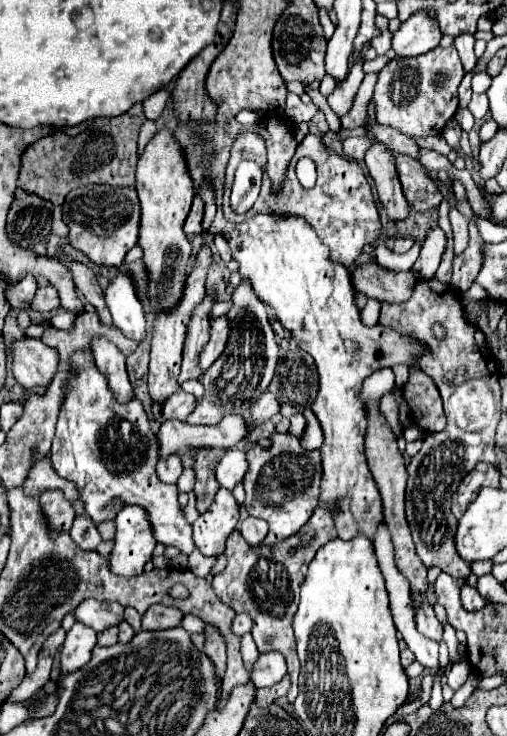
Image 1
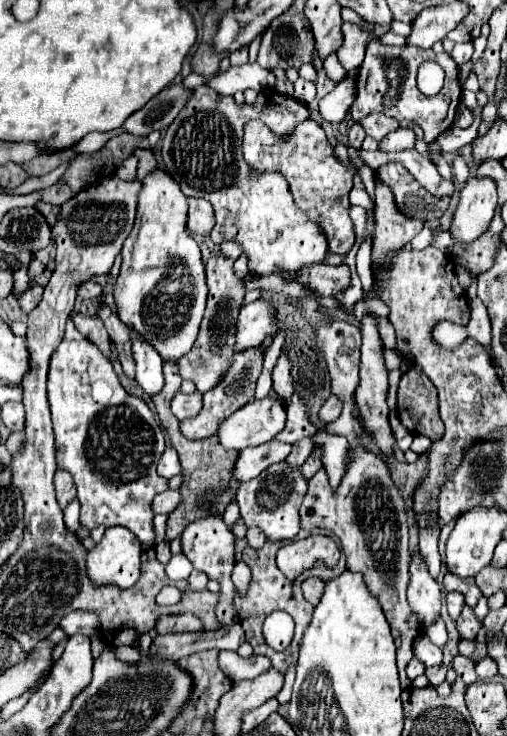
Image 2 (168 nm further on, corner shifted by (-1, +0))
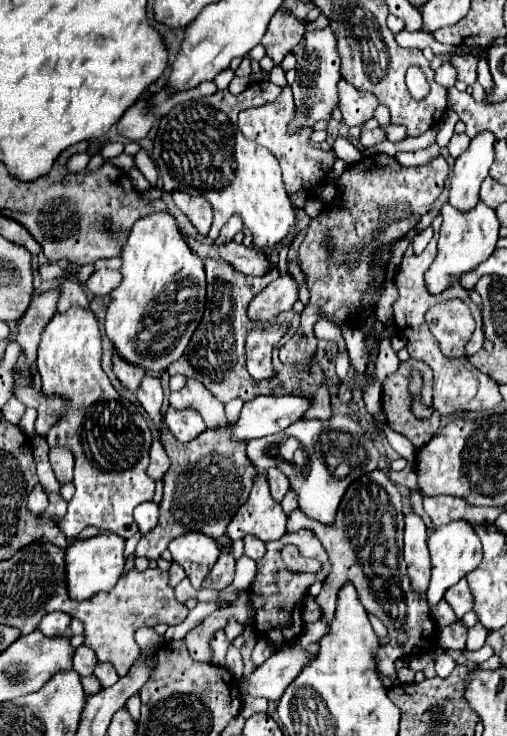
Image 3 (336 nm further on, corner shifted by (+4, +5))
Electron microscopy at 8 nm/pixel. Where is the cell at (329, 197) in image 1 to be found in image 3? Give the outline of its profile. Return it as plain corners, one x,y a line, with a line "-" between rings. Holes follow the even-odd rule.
286,85
286,87
282,87
280,95
272,103
242,111
238,127
244,133
244,137
248,137
272,151
272,155
278,159
278,163
282,167
282,179
284,179
288,193
294,193
298,189
306,189
308,193
318,193
324,185
324,179
328,177
328,171
332,169
336,155
334,155
334,151
322,151
322,149
314,147
310,143
310,135
312,135
310,129
302,129
294,135
288,135
286,127
292,117
294,117
294,101
292,101
292,91

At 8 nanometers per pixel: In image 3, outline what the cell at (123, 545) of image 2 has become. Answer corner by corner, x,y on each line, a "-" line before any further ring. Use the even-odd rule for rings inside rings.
100,533
98,537
76,541
74,545
66,547
66,581
68,581
68,595
74,601
84,601
100,591
108,591
116,585
124,569
124,539
112,533

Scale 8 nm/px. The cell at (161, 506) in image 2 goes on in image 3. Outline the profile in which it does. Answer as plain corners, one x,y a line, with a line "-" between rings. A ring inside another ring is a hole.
148,501
134,509
134,521
138,523
140,535
146,535
158,523
158,505

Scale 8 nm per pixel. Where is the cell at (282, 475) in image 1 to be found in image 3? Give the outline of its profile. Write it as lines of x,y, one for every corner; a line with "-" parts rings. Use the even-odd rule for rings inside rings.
258,475
248,501
238,509
230,521
226,535
228,539
244,539
244,535
254,535
262,541
276,541
286,533
286,515
270,495
268,481

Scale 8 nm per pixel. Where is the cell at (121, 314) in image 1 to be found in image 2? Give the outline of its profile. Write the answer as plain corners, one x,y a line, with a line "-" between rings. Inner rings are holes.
127,326
131,342
133,342
133,358
137,364
137,376
135,380
139,386
149,394
157,394
163,388
163,372
161,372
161,356
157,356
157,350
153,350
153,344
145,342
131,326

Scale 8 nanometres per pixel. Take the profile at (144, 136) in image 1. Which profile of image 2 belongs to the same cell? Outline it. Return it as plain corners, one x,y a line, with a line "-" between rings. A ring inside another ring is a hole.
139,148
135,152
135,156
139,158
139,172
137,172
137,176
139,176
139,182
141,182
141,178
155,168
155,154
149,148

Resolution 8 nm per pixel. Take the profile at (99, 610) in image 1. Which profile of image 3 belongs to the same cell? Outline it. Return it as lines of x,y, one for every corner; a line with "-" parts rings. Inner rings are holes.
48,613
48,615
42,617
38,631
42,631
48,637
58,637
58,635
64,635
68,631
70,621
72,619
66,613

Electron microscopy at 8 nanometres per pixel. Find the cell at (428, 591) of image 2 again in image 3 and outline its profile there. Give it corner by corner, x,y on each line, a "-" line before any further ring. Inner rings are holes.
414,511
404,513
404,561
408,565
408,575
418,591
426,591
428,587
428,577
430,577
430,555
426,547
426,525
422,517
418,517

